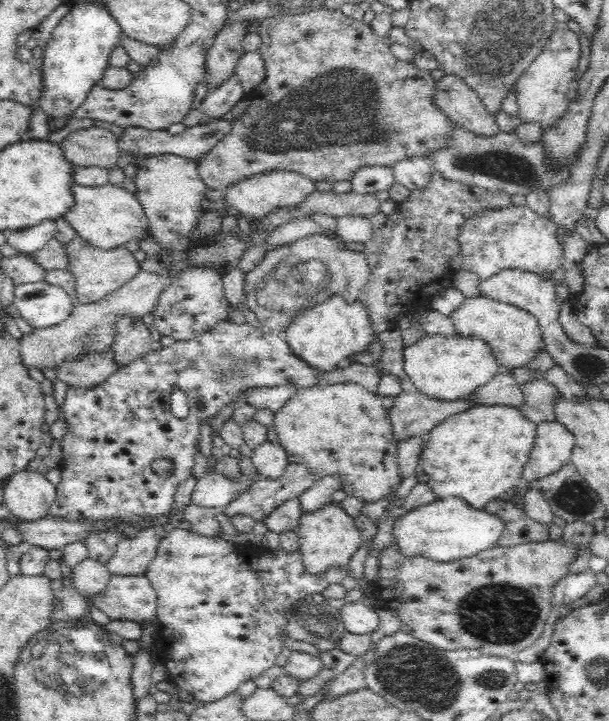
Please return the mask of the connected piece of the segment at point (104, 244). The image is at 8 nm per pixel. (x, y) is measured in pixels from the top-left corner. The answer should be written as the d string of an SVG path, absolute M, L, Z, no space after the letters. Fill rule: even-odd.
M110 183L100 187L74 184L72 193L75 197L74 208L62 216L77 232L77 236L88 241L90 245L110 250L124 246L136 238L142 240L146 234L149 235L149 220L136 193Z

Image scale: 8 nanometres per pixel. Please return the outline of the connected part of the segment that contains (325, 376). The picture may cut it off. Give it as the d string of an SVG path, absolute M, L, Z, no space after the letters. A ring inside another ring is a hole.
M352 363L344 369L336 368L332 372L322 372L318 370L318 376L326 384L356 383L365 388L366 391L376 394L378 391L382 373L375 365L362 363Z

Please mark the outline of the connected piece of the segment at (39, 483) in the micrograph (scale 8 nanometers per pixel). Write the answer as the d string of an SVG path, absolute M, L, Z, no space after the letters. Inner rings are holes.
M25 469L3 482L3 503L15 521L31 522L45 518L56 496L55 484L37 471Z

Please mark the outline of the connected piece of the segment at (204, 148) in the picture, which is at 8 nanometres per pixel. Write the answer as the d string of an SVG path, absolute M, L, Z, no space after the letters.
M211 119L209 122L202 122L195 126L187 127L183 132L172 135L166 129L148 130L141 126L124 128L123 135L118 138L121 152L130 152L140 159L154 156L156 154L176 154L192 160L200 160L200 156L206 156L208 150L214 148L214 144L222 140L230 132L232 123L222 119Z

